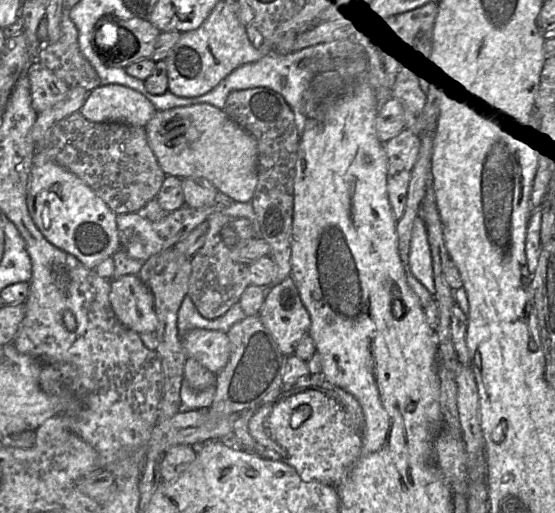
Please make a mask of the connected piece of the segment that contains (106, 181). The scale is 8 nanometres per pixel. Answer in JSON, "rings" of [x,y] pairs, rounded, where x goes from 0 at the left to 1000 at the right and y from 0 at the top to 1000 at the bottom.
{"rings":[[[142,216],[97,240],[68,294],[150,351],[211,419],[252,411],[267,392],[281,386],[299,345],[268,283],[261,248],[218,238],[166,238]]]}

